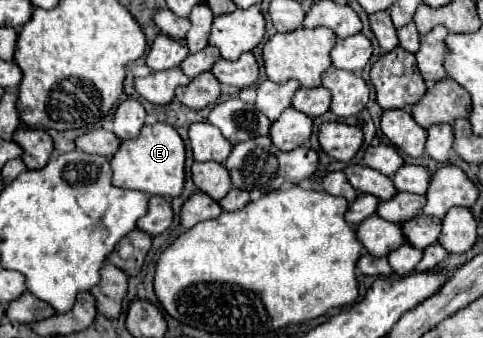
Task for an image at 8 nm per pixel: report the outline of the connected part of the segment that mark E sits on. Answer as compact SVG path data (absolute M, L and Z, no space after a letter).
M167 123L145 125L137 139L121 143L117 155L111 159L113 181L121 189L137 189L149 195L177 197L185 185L185 143L181 135Z

